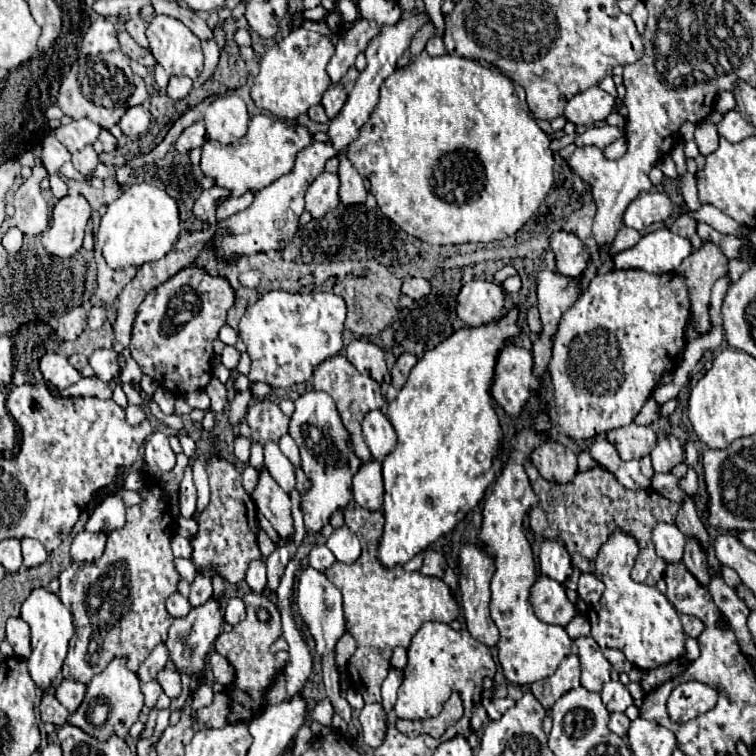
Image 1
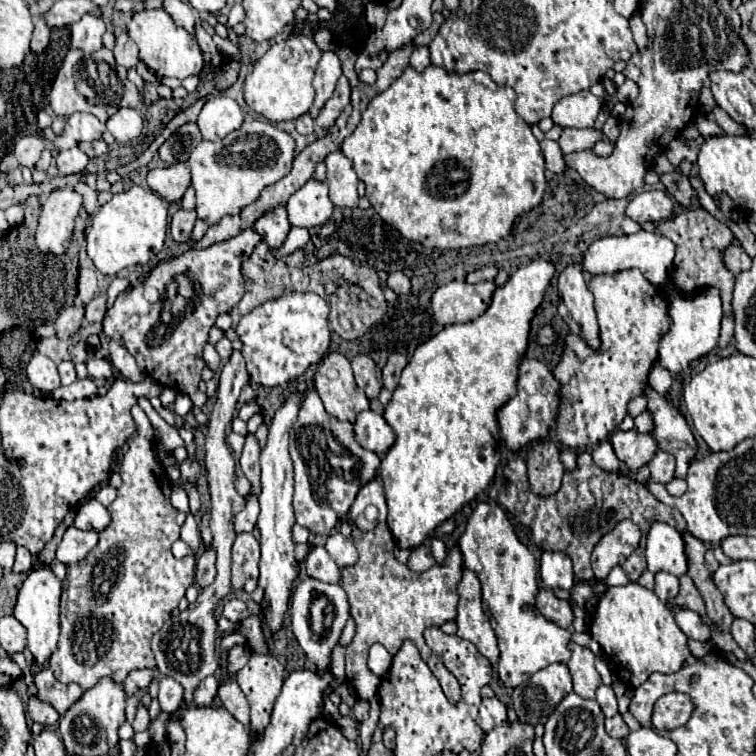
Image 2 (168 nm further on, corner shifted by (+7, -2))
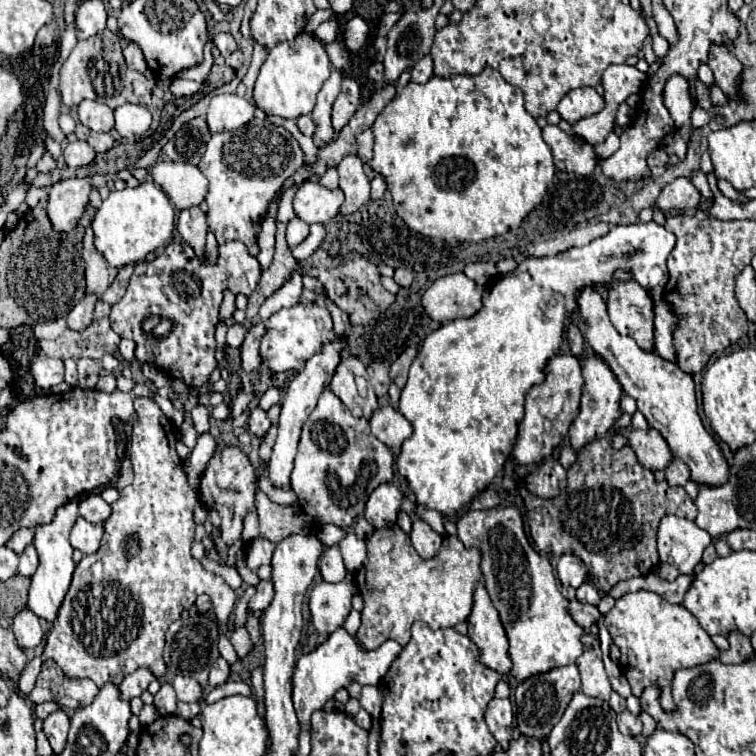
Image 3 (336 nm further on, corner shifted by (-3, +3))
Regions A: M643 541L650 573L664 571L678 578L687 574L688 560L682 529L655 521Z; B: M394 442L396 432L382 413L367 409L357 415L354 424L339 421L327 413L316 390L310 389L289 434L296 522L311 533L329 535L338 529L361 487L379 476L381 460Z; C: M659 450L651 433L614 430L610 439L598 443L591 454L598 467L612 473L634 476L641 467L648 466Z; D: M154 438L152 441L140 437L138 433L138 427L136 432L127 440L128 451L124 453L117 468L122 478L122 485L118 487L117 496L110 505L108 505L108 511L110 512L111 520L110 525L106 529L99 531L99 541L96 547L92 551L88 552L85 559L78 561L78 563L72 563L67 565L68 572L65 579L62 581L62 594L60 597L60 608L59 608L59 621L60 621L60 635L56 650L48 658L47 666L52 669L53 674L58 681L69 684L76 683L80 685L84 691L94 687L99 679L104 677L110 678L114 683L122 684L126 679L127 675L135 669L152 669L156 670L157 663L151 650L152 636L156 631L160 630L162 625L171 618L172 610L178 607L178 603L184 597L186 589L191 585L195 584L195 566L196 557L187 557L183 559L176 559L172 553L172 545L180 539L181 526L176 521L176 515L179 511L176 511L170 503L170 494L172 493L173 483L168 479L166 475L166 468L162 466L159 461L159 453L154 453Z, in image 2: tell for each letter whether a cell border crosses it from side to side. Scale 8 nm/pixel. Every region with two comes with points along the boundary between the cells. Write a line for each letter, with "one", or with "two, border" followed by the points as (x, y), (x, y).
A: one
B: two, border (353, 424), (354, 437), (365, 448), (373, 450), (381, 458)
C: two, border (610, 439), (615, 456), (627, 472)
D: one

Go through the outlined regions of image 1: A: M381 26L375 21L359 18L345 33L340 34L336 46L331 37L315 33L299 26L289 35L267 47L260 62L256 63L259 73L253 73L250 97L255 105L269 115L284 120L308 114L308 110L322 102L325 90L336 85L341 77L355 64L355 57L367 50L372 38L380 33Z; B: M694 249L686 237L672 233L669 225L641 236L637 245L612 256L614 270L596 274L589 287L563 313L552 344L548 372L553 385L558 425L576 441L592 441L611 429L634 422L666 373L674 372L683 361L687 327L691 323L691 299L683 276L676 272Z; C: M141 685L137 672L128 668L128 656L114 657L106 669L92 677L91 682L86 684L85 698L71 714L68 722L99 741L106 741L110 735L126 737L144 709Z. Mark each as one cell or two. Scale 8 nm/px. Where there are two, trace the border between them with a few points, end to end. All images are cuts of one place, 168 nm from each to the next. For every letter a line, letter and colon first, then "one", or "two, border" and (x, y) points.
A: two, border (336, 46), (325, 67), (332, 84)
B: two, border (615, 269), (642, 268), (651, 273), (675, 272)
C: one

